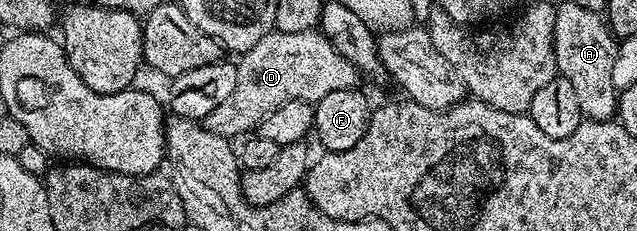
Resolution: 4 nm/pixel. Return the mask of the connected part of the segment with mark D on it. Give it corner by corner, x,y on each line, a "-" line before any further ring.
319,30
297,34
271,31
253,48
242,53
236,66
238,68
237,85
233,92
223,103
217,104
217,108
213,108
209,116
201,119
203,129
228,140
235,140
235,137
241,134
245,136
258,129
265,116
281,108
282,105
289,104
292,100
305,100
314,104
319,102
322,96
327,96
329,92
354,89
358,85
357,80
359,81
358,71
340,56
340,53
333,48
331,41

